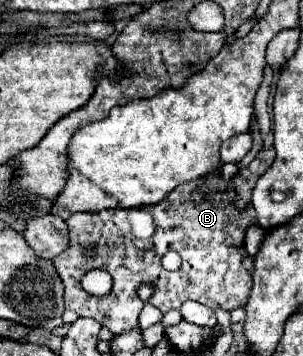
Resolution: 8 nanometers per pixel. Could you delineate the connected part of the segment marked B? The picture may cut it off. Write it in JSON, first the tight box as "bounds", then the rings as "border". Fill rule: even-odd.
{"bounds":[52,148,274,336],"border":[[[262,148],[260,154],[236,176],[230,180],[222,178],[222,168],[214,168],[206,176],[186,182],[178,188],[174,188],[162,202],[152,204],[152,206],[142,206],[142,208],[130,208],[130,210],[106,210],[98,214],[74,214],[66,220],[68,230],[70,230],[70,246],[66,252],[56,256],[52,262],[66,286],[64,292],[64,302],[66,308],[74,310],[78,316],[94,318],[100,322],[104,328],[114,332],[116,336],[124,330],[138,328],[138,314],[144,308],[144,302],[138,296],[138,288],[142,284],[152,284],[154,294],[150,298],[150,304],[156,306],[162,312],[168,310],[178,310],[186,300],[194,300],[200,304],[206,304],[210,308],[224,308],[224,310],[234,310],[246,306],[246,300],[250,296],[252,288],[252,274],[242,266],[242,258],[246,256],[244,248],[244,236],[250,226],[258,224],[254,206],[252,206],[252,190],[258,182],[258,178],[270,168],[274,162],[274,148]],[[94,246],[96,248],[96,258],[86,258],[84,252]],[[168,250],[176,250],[182,258],[182,266],[176,272],[168,272],[162,268],[162,256]],[[90,270],[106,270],[114,284],[112,290],[104,296],[92,296],[82,288],[82,276]]]}

